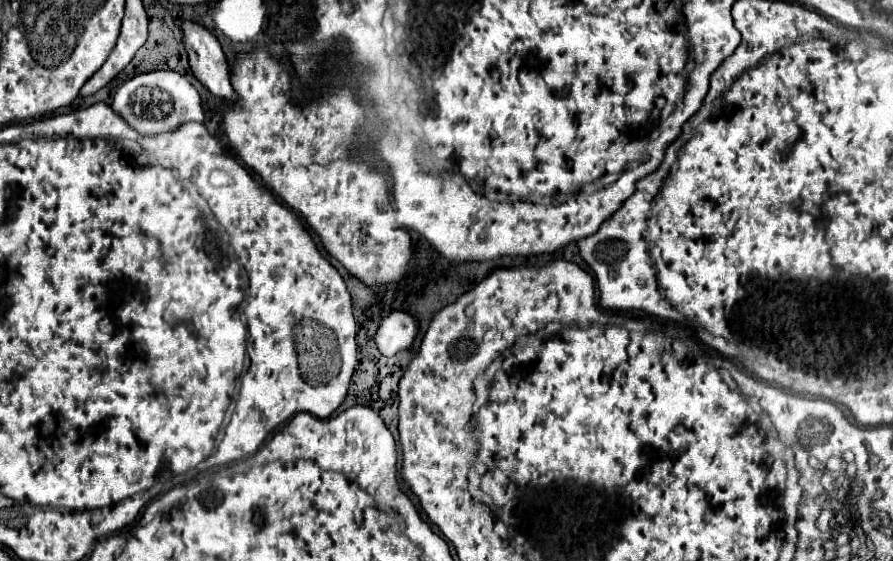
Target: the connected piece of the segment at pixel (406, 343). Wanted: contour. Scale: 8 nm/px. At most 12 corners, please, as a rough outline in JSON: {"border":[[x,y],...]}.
{"border":[[406,311],[382,321],[374,339],[382,355],[410,349],[418,321]]}

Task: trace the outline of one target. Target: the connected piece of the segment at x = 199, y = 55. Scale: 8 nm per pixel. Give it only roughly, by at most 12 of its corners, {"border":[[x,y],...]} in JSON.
{"border":[[182,21],[196,79],[220,99],[236,99],[226,55],[212,31]]}

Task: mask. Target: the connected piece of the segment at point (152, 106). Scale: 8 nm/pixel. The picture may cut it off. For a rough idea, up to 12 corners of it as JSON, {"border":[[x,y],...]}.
{"border":[[150,71],[114,95],[138,133],[204,121],[198,91],[176,71]]}

